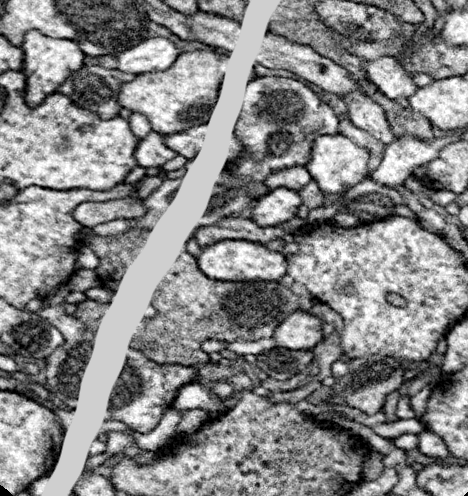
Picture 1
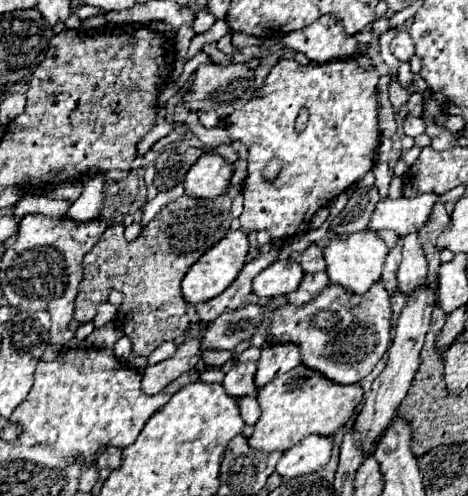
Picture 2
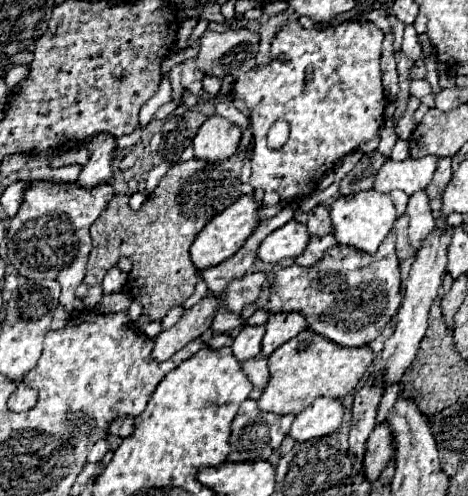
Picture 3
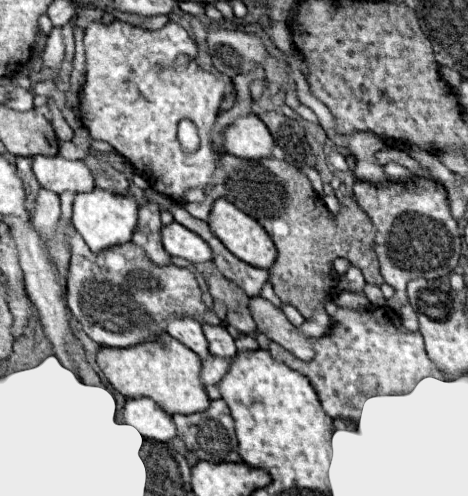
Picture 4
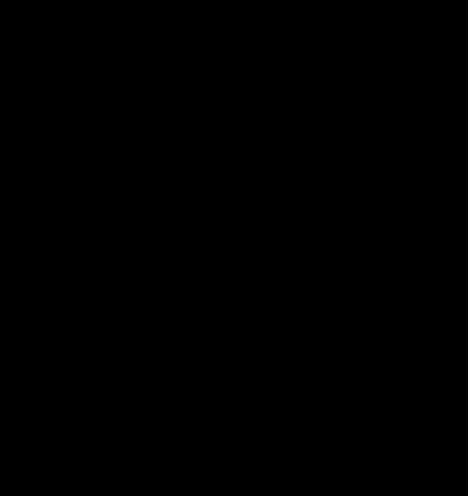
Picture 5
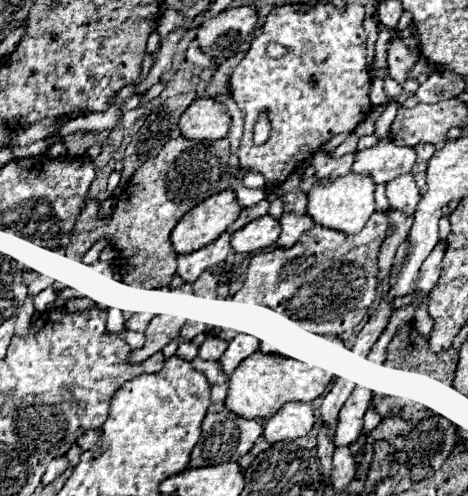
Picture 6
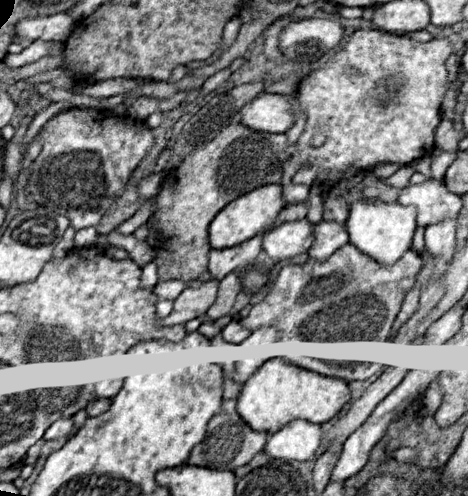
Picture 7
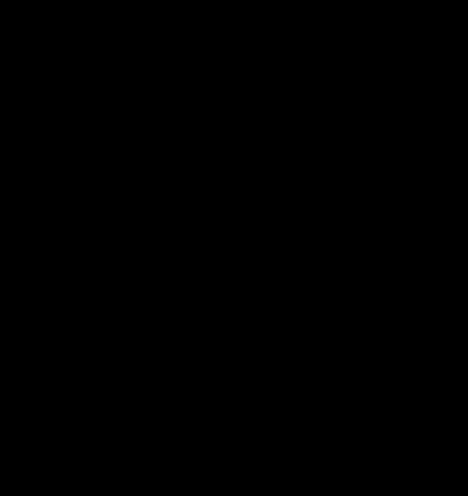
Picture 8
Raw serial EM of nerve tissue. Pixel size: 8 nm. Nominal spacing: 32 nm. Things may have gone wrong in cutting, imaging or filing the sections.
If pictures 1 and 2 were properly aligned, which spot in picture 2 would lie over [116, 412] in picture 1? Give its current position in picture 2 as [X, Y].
[20, 249]

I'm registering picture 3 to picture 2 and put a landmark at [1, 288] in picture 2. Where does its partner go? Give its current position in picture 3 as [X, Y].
[9, 257]

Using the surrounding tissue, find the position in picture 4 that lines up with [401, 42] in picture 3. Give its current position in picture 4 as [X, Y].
[66, 42]

